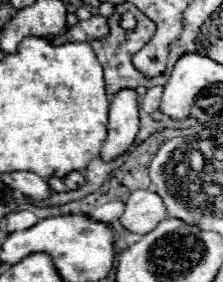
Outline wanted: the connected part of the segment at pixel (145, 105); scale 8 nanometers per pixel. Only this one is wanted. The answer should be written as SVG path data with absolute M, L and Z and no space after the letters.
M152 87L146 91L146 97L142 99L142 109L146 113L154 113L160 107L160 97L162 97L162 87Z

